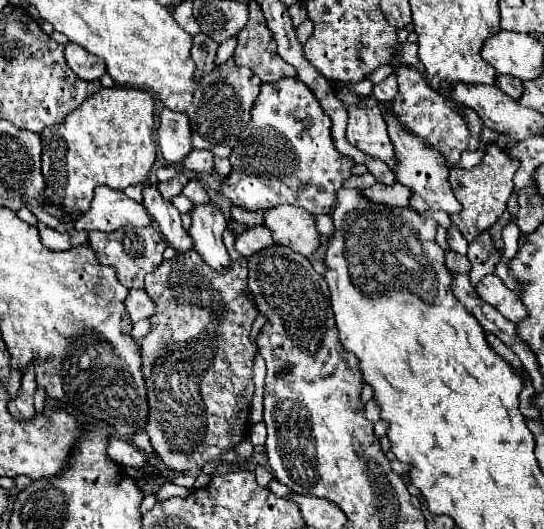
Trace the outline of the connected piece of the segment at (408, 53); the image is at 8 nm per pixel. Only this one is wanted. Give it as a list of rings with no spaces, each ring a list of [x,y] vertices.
[[[409,41],[399,43],[397,49],[395,49],[395,53],[393,53],[393,57],[399,59],[399,67],[401,67],[401,65],[411,65],[411,67],[415,67],[419,73],[423,73],[423,63],[421,63],[419,57],[417,57],[417,43],[409,43]]]

